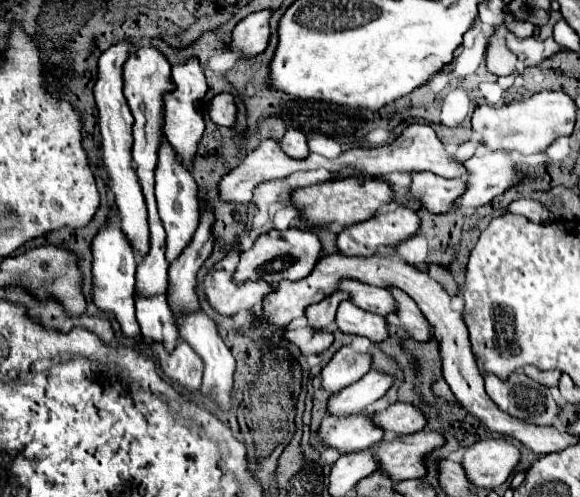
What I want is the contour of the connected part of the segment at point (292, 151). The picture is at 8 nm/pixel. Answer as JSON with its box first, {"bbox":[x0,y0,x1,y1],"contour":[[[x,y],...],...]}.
{"bbox":[281,129,309,159],"contour":[[[289,129],[281,139],[281,147],[293,159],[305,159],[309,155],[307,137],[299,129]]]}

